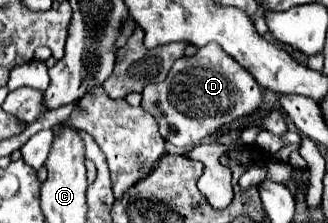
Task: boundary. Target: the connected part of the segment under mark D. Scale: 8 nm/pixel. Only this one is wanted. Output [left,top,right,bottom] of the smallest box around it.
[141,43,263,149]

